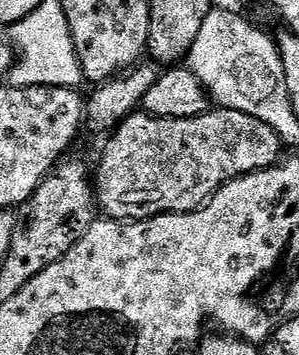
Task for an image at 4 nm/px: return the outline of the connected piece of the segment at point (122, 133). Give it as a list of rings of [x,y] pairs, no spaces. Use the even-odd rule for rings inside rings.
[[[209,109],[208,113],[193,118],[156,118],[147,112],[137,112],[124,119],[107,139],[108,147],[100,158],[100,170],[98,166],[94,174],[99,209],[107,217],[121,220],[185,214],[201,209],[226,183],[244,174],[257,174],[281,161],[282,141],[270,124],[262,124],[262,120],[246,112],[219,109]]]

